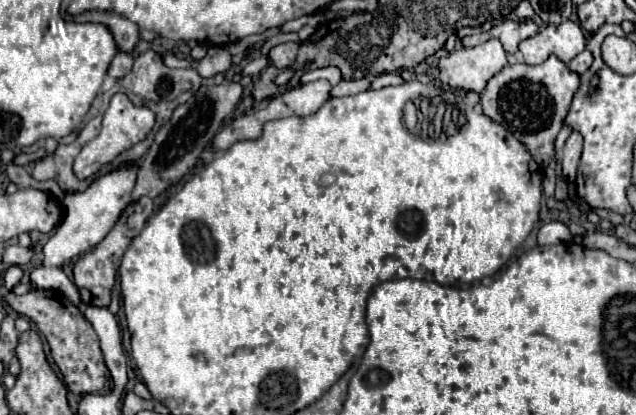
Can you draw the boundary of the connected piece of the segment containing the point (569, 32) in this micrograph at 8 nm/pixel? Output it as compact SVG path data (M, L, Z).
M573 21L561 25L547 25L535 37L529 37L519 45L519 53L525 65L539 65L551 53L563 63L569 63L585 49L585 35L581 27Z

